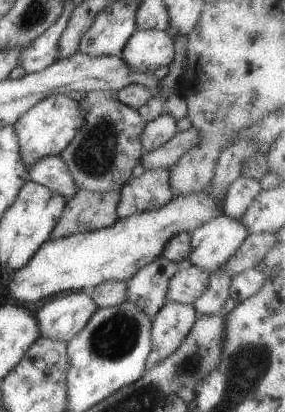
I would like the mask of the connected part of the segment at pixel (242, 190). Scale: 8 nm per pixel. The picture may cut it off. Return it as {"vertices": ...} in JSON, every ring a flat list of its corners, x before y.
{"vertices":[[238,177,226,190,222,212,234,219,242,219,246,215,246,209,252,205,252,200,256,199,256,195,265,188,266,183,258,177]]}

